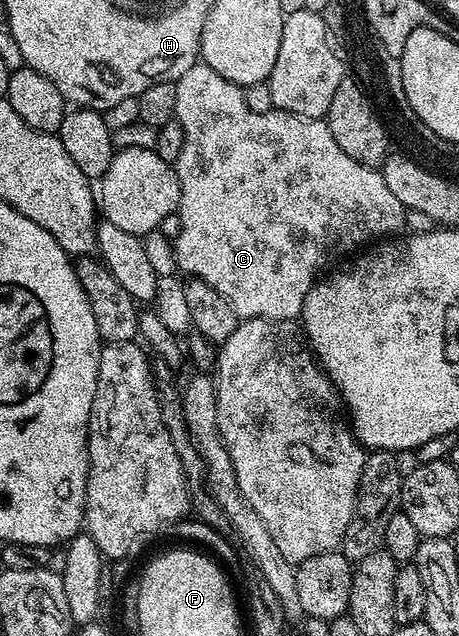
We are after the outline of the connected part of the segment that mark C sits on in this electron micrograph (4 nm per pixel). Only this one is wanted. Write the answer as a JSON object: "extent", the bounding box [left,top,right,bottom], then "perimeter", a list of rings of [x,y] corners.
{"extent":[174,62,406,320],"perimeter":[[[203,62],[190,66],[190,70],[186,70],[186,74],[182,74],[182,78],[178,78],[174,83],[176,85],[176,114],[174,118],[182,126],[184,135],[182,154],[178,154],[174,165],[180,179],[178,211],[182,218],[182,234],[178,234],[178,238],[174,242],[176,264],[182,271],[189,272],[187,274],[189,277],[214,286],[214,290],[218,290],[218,294],[222,294],[222,298],[226,298],[226,302],[230,302],[230,306],[234,306],[234,310],[241,320],[253,320],[254,318],[296,320],[304,308],[306,294],[310,294],[313,284],[329,267],[329,265],[327,266],[328,260],[336,260],[339,256],[344,255],[347,257],[349,254],[355,253],[361,246],[368,246],[381,238],[391,237],[405,227],[406,210],[402,206],[402,202],[398,202],[398,198],[394,198],[394,193],[386,187],[383,171],[377,170],[371,164],[354,162],[354,158],[350,158],[350,154],[346,154],[346,150],[342,150],[342,146],[338,146],[338,142],[334,142],[334,134],[330,134],[327,119],[315,120],[279,110],[258,114],[256,111],[250,110],[250,106],[246,106],[244,88],[241,85],[231,84],[226,78],[222,78],[222,74],[218,74],[209,64]]]}

